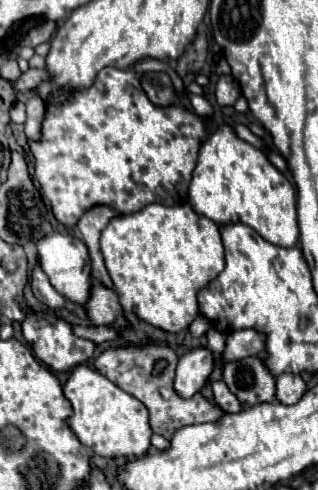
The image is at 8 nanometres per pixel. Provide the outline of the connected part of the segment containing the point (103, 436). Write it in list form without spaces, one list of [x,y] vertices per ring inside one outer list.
[[[78,365],[64,385],[64,395],[72,403],[72,415],[66,419],[66,425],[78,437],[78,441],[90,447],[96,455],[140,457],[148,451],[152,435],[148,425],[148,411],[140,401],[124,393],[104,375],[90,369],[88,365]]]

